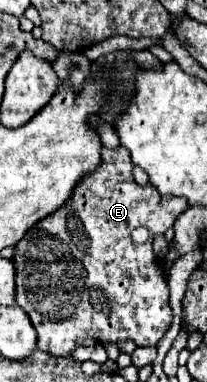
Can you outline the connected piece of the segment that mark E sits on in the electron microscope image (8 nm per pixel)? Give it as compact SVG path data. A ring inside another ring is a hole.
M124 147L102 149L102 169L90 173L90 177L78 185L78 193L74 193L58 213L34 225L16 245L16 303L28 313L38 333L38 349L56 357L66 357L78 347L96 343L110 345L134 341L140 347L158 345L168 333L174 313L162 263L152 251L152 239L158 233L166 233L186 207L182 197L160 195L150 183L138 185L132 179L132 161ZM140 225L148 227L150 239L144 245L134 245L130 233Z

